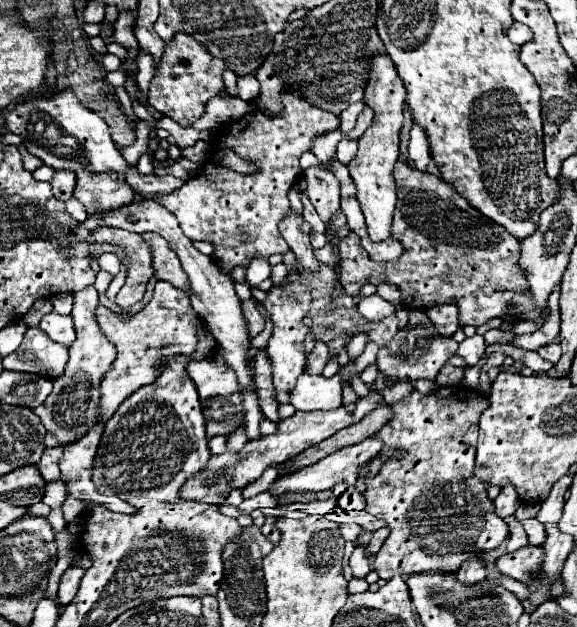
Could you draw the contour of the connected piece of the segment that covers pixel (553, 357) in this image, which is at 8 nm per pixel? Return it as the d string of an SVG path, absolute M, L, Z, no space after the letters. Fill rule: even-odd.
M551 343L551 345L545 345L545 347L541 347L537 353L539 353L543 359L551 361L551 363L557 363L557 361L561 359L561 347L559 347L557 343Z

